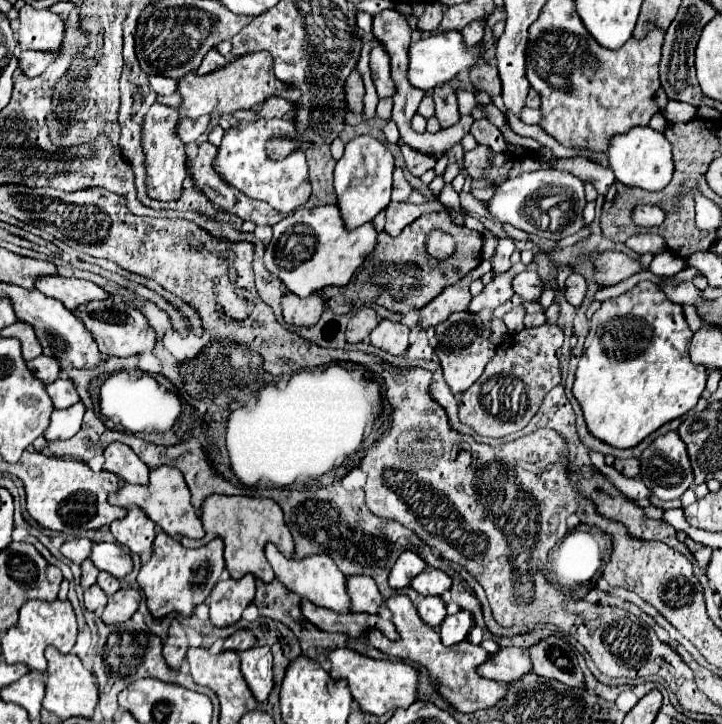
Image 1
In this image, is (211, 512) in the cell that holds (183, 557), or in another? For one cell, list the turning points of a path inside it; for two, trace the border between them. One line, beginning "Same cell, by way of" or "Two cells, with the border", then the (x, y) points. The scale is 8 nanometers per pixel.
Two cells, with the border (176, 538), (178, 542), (181, 542), (188, 548), (205, 546), (210, 540), (217, 537), (223, 539), (225, 567)

